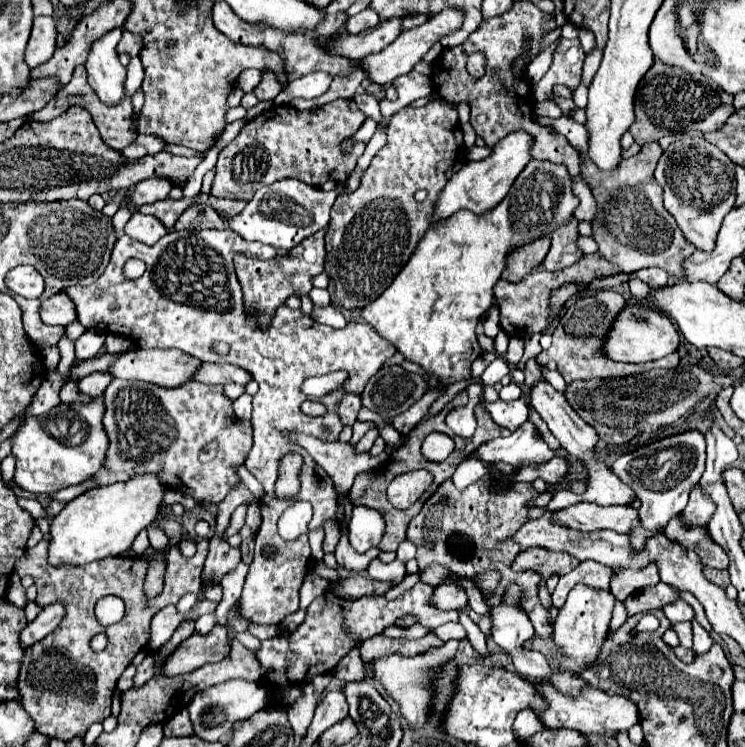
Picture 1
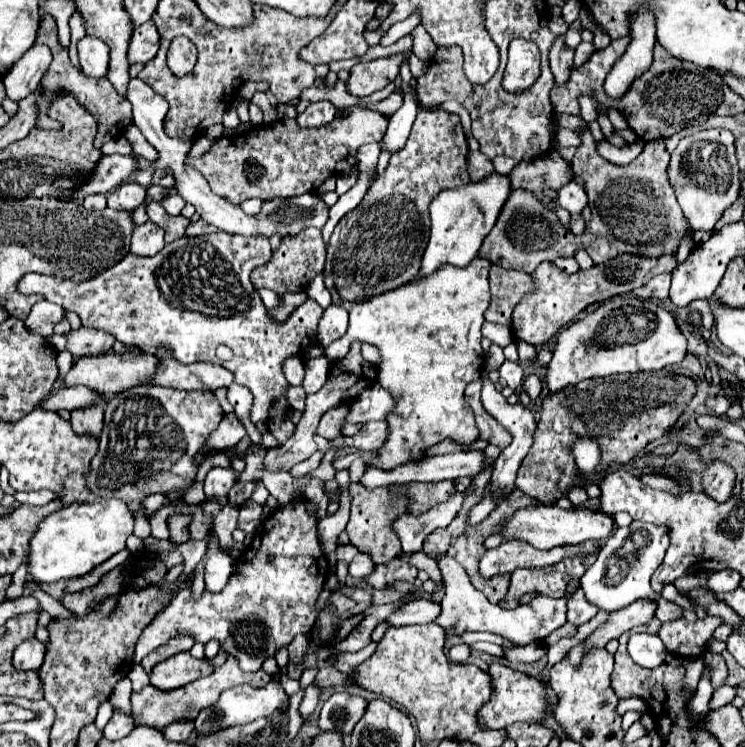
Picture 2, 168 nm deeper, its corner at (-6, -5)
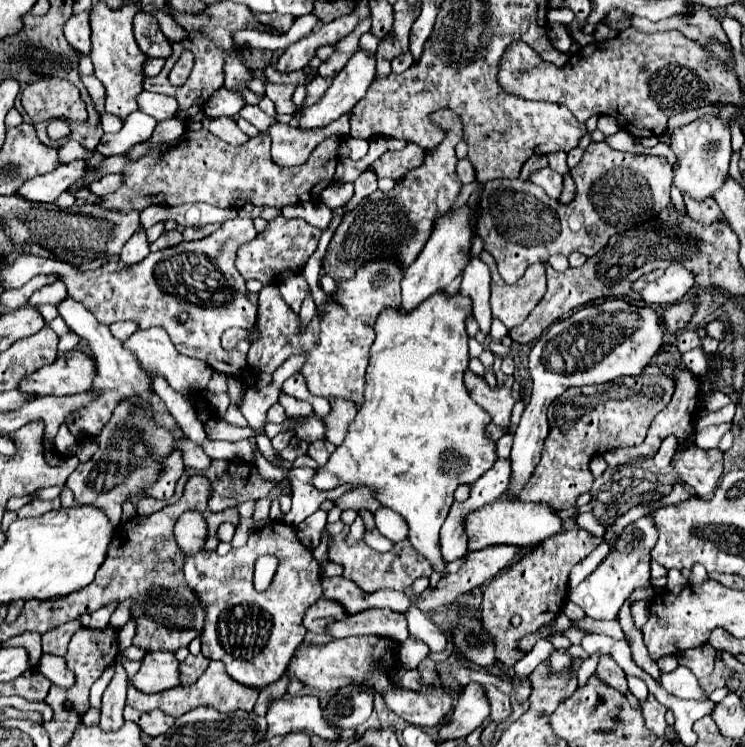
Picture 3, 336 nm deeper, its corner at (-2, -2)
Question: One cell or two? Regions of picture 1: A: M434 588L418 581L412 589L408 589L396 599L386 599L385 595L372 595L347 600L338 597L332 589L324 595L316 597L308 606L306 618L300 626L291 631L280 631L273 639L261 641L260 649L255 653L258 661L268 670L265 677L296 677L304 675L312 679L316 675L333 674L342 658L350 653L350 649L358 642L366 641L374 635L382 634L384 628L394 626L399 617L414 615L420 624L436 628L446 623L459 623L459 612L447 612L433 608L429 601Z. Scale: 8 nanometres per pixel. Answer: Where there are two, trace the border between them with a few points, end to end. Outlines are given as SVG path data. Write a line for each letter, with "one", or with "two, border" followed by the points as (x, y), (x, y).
A: one

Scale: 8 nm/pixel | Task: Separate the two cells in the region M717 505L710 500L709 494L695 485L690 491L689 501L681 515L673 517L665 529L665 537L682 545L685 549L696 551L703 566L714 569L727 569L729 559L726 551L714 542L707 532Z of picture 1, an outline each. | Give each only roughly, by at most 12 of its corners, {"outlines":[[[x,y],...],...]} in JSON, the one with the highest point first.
{"outlines":[[[701,484],[679,515],[685,528],[706,531],[717,505]],[[679,516],[665,537],[696,551],[703,566],[727,569],[726,551],[703,528],[685,528]]]}

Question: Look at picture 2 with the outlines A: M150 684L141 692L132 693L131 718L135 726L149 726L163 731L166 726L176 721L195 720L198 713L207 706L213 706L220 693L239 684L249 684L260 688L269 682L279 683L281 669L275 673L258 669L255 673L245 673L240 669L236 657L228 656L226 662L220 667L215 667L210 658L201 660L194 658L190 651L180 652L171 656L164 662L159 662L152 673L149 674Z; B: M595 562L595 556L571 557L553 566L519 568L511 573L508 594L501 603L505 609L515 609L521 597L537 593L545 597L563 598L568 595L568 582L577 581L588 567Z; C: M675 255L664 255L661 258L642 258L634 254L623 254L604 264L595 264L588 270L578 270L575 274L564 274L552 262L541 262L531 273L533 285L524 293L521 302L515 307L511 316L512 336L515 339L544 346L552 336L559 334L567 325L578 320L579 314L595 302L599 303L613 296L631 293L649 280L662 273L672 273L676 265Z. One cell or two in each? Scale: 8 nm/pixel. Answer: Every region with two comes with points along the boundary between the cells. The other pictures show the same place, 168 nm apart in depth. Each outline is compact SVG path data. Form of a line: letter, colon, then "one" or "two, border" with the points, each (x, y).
A: two, border (215, 667), (212, 673), (190, 681), (178, 688), (159, 689), (150, 683)
B: one
C: one

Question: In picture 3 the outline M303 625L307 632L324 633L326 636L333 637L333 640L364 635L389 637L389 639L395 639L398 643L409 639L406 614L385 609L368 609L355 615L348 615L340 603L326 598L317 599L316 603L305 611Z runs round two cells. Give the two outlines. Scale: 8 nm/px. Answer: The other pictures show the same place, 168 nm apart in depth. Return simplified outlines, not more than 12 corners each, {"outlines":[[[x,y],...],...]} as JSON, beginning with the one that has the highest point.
{"outlines":[[[321,598],[305,611],[307,632],[323,634],[346,615],[340,603]],[[385,609],[328,624],[333,640],[364,635],[409,639],[406,614]]]}

